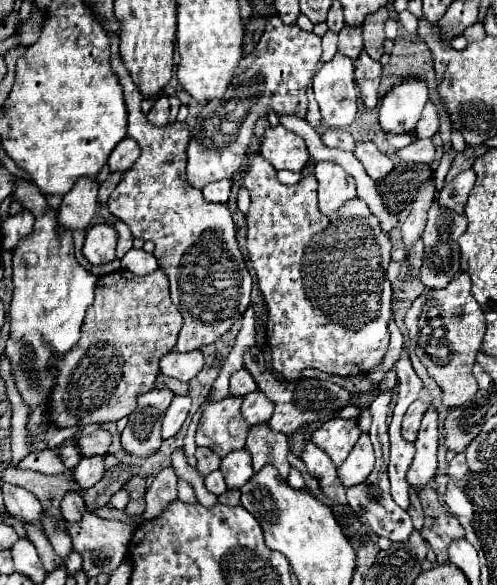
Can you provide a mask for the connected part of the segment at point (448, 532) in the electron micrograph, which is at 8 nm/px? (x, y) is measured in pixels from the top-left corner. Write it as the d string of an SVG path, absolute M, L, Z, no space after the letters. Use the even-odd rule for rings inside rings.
M433 481L427 485L427 489L419 493L419 497L425 511L425 525L421 535L433 547L437 555L437 563L447 563L449 561L447 549L451 541L465 539L465 531L459 525L459 521L455 521L455 517L441 505Z

